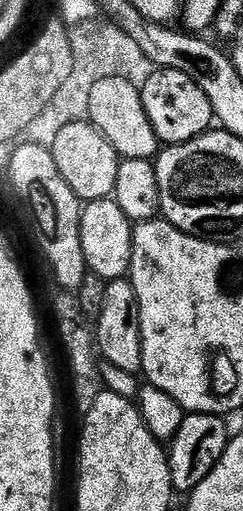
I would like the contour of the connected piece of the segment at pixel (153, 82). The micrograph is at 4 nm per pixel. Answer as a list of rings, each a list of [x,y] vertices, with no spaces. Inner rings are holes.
[[[156,68],[150,74],[150,82],[146,82],[140,89],[140,97],[146,110],[146,118],[150,118],[150,126],[154,126],[154,134],[159,138],[161,145],[171,146],[197,140],[213,127],[210,98],[206,98],[198,82],[182,74],[182,70]]]

